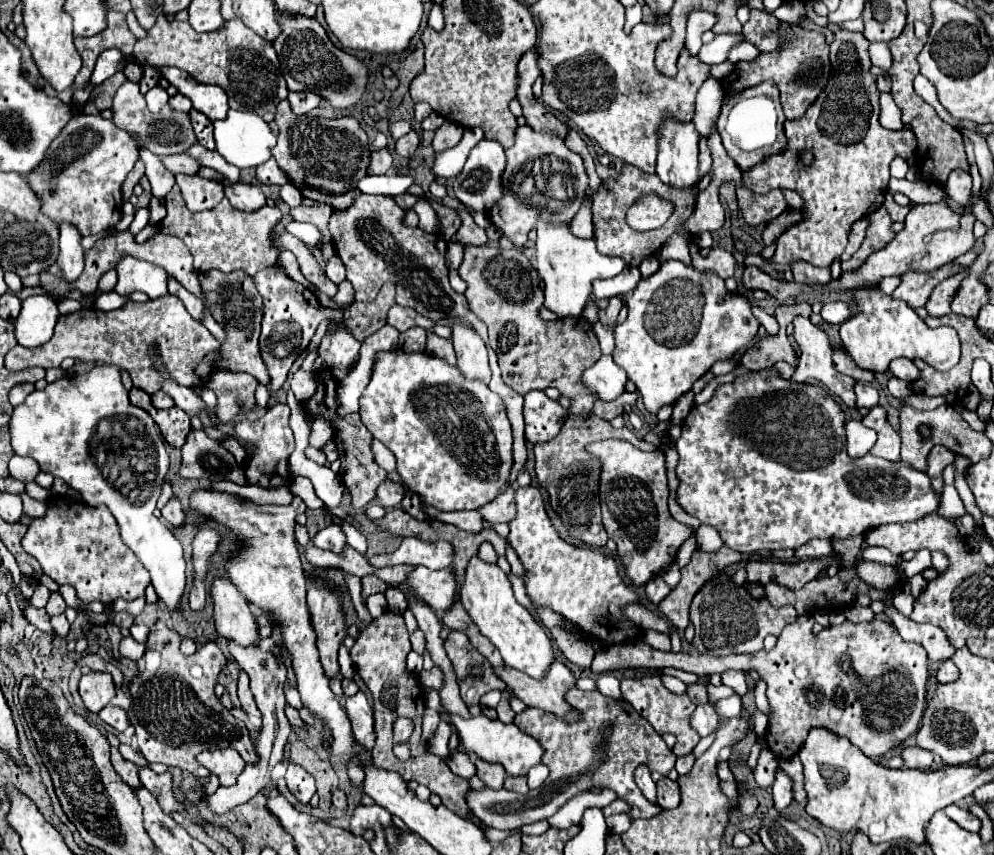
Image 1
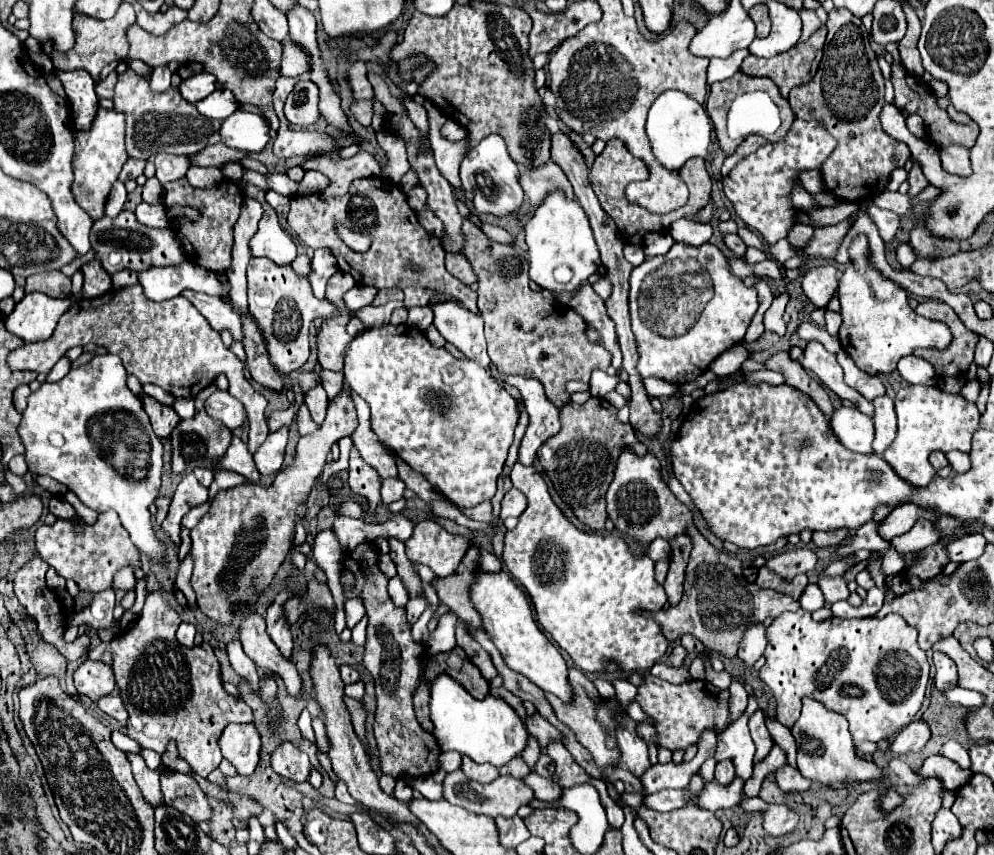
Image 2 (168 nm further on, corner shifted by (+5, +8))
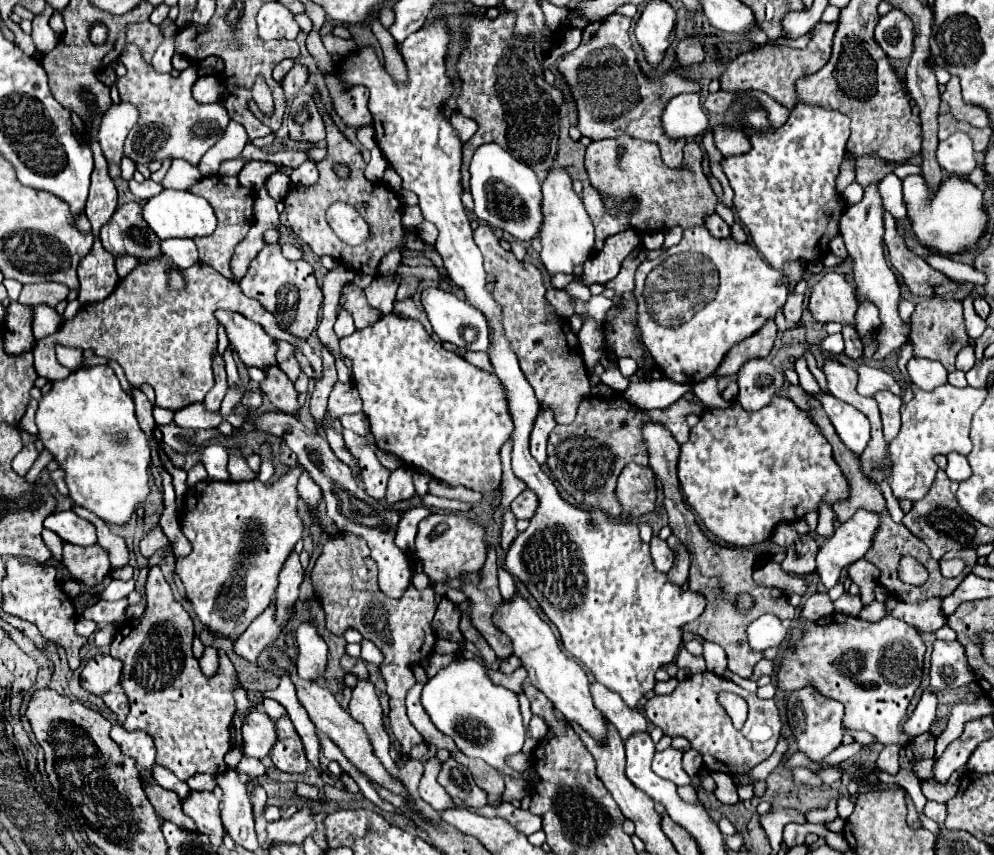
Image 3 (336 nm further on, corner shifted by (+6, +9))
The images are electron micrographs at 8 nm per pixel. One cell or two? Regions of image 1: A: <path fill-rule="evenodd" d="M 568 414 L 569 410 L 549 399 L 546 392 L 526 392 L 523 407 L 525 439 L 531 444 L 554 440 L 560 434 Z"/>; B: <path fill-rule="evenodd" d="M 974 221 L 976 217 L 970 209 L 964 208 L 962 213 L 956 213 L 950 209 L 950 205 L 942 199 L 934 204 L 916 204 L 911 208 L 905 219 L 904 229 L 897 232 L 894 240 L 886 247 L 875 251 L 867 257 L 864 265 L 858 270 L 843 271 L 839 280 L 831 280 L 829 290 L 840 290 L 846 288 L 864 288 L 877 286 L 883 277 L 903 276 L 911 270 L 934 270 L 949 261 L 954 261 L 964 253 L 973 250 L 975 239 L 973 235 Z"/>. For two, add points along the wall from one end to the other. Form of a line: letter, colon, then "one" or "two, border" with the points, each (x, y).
A: one
B: one

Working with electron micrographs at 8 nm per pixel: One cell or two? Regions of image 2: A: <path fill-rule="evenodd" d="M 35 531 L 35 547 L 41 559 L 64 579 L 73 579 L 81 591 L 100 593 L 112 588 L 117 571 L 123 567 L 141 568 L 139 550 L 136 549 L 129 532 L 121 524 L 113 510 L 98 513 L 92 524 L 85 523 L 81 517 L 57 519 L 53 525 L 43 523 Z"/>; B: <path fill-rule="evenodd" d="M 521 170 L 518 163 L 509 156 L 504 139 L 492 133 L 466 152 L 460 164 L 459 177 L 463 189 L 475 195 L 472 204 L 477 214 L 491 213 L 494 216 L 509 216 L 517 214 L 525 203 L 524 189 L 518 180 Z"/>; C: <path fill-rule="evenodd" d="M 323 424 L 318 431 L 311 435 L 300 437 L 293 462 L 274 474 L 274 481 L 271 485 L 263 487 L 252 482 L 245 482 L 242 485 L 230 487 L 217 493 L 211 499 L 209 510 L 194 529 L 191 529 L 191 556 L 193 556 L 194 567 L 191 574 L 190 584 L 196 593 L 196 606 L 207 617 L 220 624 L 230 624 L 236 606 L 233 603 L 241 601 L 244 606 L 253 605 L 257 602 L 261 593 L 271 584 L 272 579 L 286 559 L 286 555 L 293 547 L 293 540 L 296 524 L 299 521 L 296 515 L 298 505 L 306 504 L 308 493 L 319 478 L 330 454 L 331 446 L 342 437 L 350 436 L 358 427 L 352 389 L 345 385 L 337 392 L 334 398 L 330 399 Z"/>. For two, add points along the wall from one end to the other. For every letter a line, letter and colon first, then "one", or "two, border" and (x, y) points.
A: one
B: one
C: one

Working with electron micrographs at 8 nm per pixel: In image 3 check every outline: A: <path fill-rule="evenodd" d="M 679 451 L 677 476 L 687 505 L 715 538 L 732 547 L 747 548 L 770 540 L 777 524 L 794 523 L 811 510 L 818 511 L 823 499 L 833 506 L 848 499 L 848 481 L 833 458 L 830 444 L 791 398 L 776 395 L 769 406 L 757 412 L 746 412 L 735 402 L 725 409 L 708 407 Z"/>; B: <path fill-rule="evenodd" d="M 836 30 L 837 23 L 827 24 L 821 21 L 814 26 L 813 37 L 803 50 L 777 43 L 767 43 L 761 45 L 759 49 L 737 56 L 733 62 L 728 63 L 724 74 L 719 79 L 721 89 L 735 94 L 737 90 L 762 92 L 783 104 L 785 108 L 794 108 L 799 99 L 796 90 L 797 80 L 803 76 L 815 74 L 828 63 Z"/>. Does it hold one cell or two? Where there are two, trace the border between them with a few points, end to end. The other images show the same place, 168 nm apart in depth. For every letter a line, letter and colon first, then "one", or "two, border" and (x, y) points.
A: one
B: one

